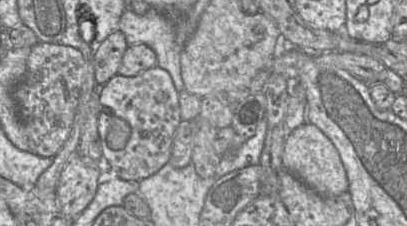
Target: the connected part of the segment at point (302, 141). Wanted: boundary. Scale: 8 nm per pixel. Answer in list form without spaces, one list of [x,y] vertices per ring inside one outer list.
[[[306,122],[290,131],[283,147],[283,167],[323,197],[336,197],[348,191],[348,178],[339,152],[314,124]]]

